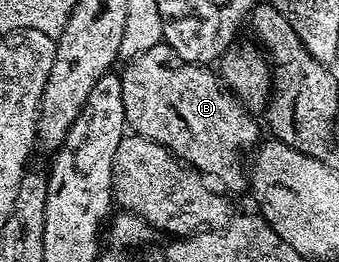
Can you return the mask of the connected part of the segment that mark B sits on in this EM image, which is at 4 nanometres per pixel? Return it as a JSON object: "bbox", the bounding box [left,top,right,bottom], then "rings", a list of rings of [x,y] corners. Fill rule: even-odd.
{"bbox":[118,42,260,192],"rings":[[[166,42],[158,43],[153,49],[141,53],[126,66],[121,71],[118,96],[123,100],[123,115],[127,119],[127,127],[136,135],[168,147],[178,159],[195,168],[208,180],[214,181],[224,192],[246,192],[249,175],[245,170],[243,151],[250,152],[260,142],[259,127],[250,115],[252,112],[224,86],[220,76],[214,70],[211,72],[212,68],[207,65],[185,65],[179,54]]]}

